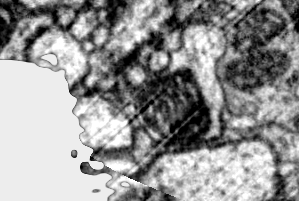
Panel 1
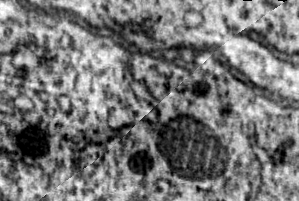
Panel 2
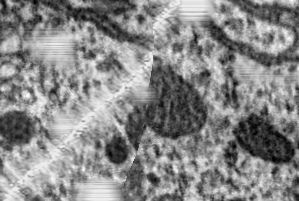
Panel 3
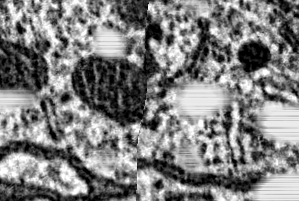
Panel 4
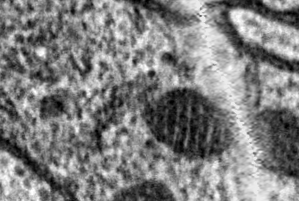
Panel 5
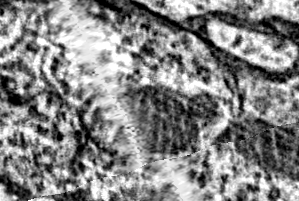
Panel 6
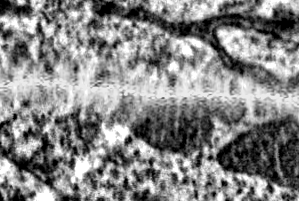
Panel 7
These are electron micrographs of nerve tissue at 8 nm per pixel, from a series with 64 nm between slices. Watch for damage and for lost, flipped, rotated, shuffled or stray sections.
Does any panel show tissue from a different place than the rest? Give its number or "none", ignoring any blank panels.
1

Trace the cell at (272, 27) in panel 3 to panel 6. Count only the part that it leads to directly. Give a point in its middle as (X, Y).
(260, 51)

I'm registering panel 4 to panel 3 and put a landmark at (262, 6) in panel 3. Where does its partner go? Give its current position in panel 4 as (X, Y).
(34, 196)

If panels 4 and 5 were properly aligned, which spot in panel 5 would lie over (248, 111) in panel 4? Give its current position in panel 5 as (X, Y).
(69, 55)

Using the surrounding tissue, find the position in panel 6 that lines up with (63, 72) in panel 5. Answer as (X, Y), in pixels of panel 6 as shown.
(42, 96)

